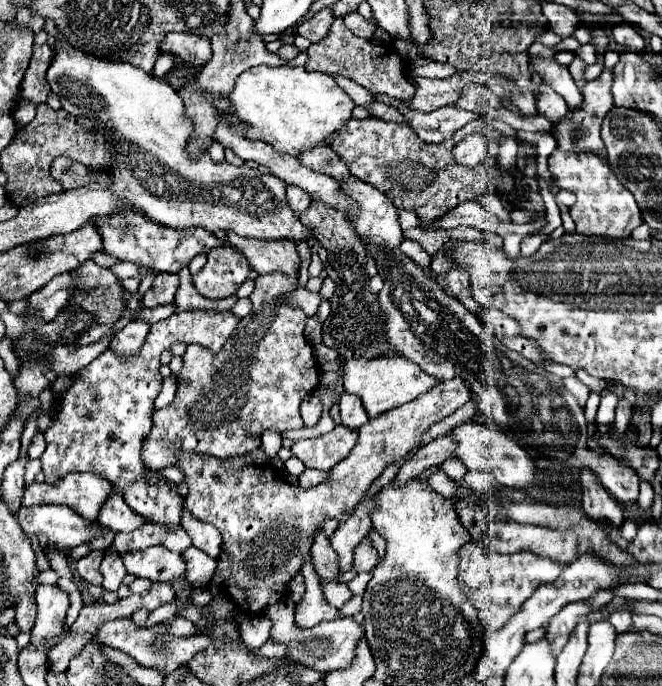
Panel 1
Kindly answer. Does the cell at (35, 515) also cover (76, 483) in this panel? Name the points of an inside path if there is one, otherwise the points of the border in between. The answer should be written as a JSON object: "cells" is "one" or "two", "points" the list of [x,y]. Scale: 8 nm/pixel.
{"cells":"two","points":[[21,507],[62,505],[75,510],[80,516],[92,522],[97,521]]}

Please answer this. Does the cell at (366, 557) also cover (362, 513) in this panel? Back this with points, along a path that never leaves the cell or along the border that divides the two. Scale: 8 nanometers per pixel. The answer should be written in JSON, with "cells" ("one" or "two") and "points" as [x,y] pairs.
{"cells":"two","points":[[353,569],[355,549],[357,549],[358,544],[360,544],[360,542],[365,537],[367,537]]}

